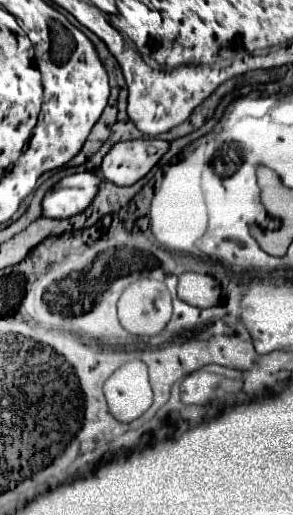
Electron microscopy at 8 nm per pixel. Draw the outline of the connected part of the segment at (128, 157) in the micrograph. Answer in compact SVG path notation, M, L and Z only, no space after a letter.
M158 138L118 142L104 156L100 172L108 182L114 182L118 186L132 186L156 166L168 148L170 142Z

